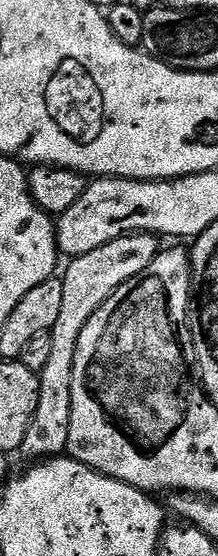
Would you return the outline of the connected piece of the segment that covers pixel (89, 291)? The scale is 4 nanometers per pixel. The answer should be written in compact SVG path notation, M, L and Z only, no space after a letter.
M127 235L118 237L118 241L110 241L102 245L102 249L94 249L94 253L86 253L82 257L71 260L68 268L62 271L64 284L62 285L62 309L58 312L58 321L54 321L52 326L52 340L54 350L50 353L50 358L46 364L46 369L38 372L40 377L40 392L38 393L38 409L30 421L30 429L26 429L26 437L22 441L19 449L21 456L32 459L28 461L43 461L45 459L55 459L63 456L68 449L70 441L70 409L72 408L72 382L74 381L74 353L78 353L78 337L82 337L82 329L94 313L103 305L114 292L126 281L138 277L150 261L159 255L162 250L161 240L154 235Z

